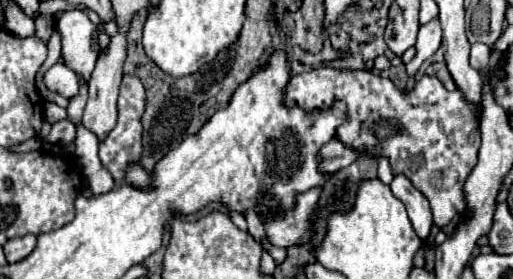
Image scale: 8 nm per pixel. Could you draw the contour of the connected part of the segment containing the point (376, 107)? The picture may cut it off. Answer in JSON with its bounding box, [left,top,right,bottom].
[286,67,480,227]

